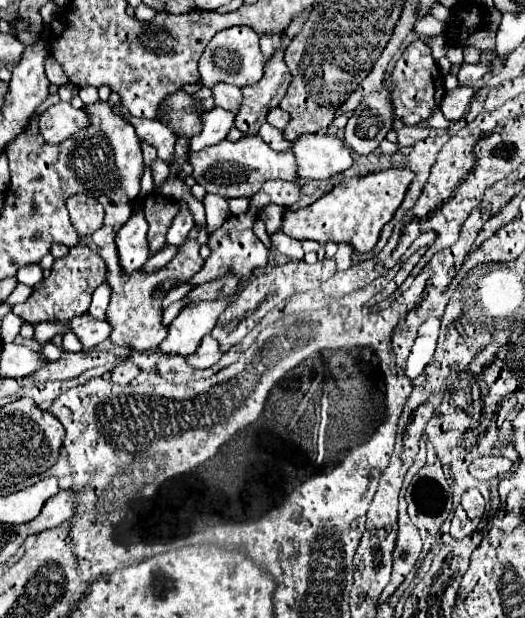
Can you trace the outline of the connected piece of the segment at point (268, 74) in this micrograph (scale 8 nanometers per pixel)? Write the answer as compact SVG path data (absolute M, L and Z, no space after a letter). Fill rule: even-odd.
M282 36L282 48L276 50L264 66L264 76L254 86L242 88L242 106L234 118L234 126L246 134L258 134L258 128L266 122L266 114L278 107L292 80L286 64L284 52L290 38Z

